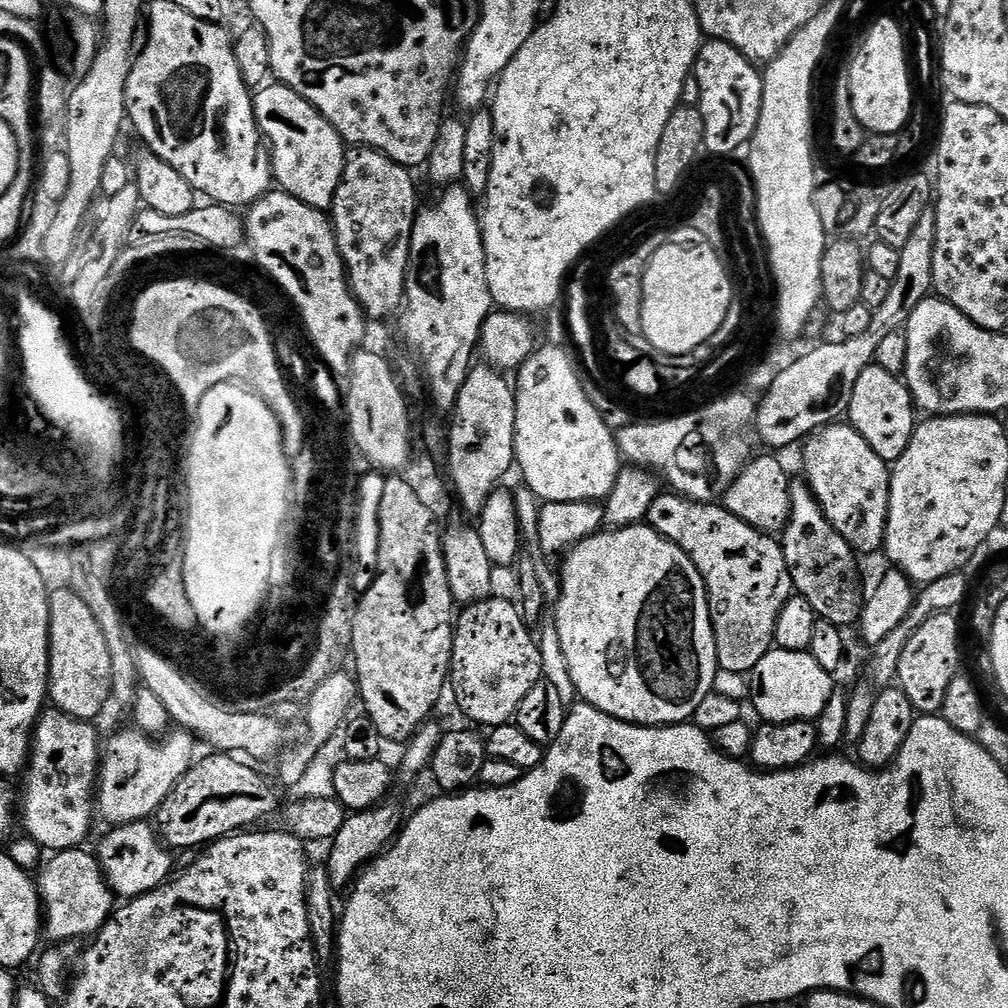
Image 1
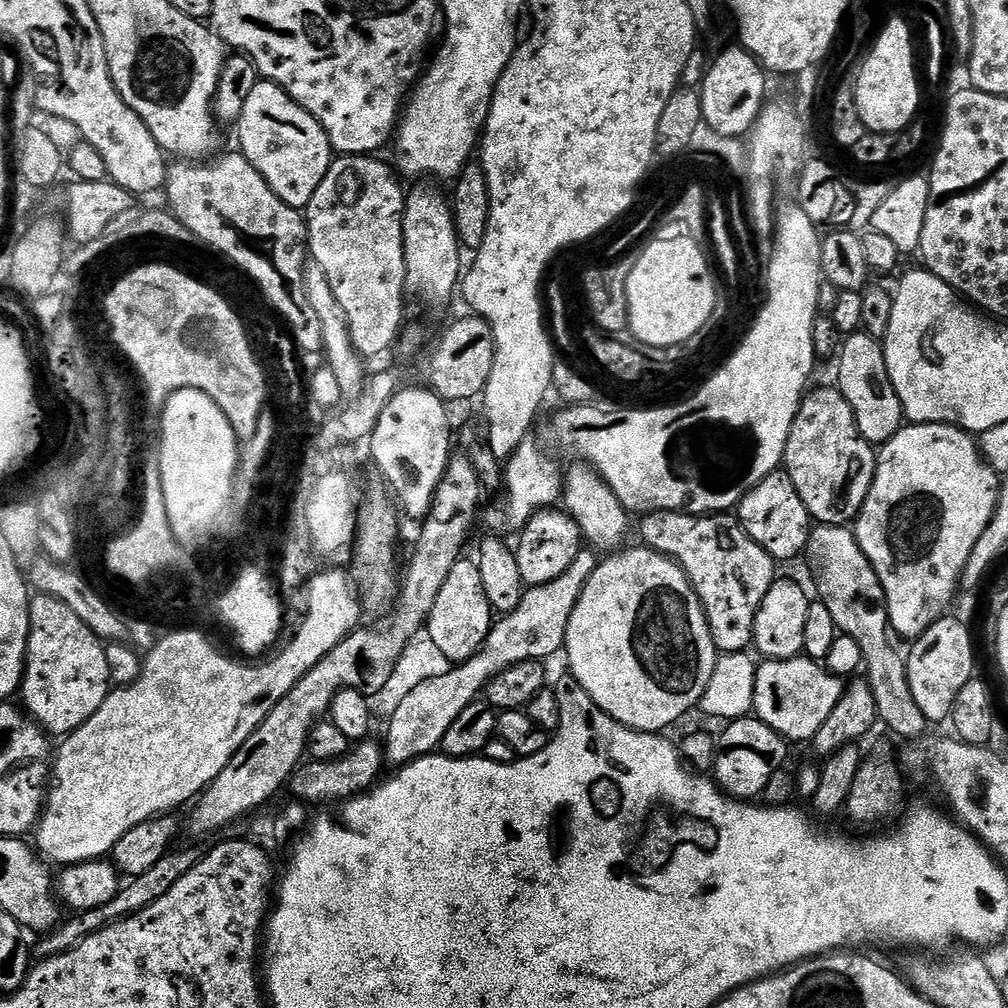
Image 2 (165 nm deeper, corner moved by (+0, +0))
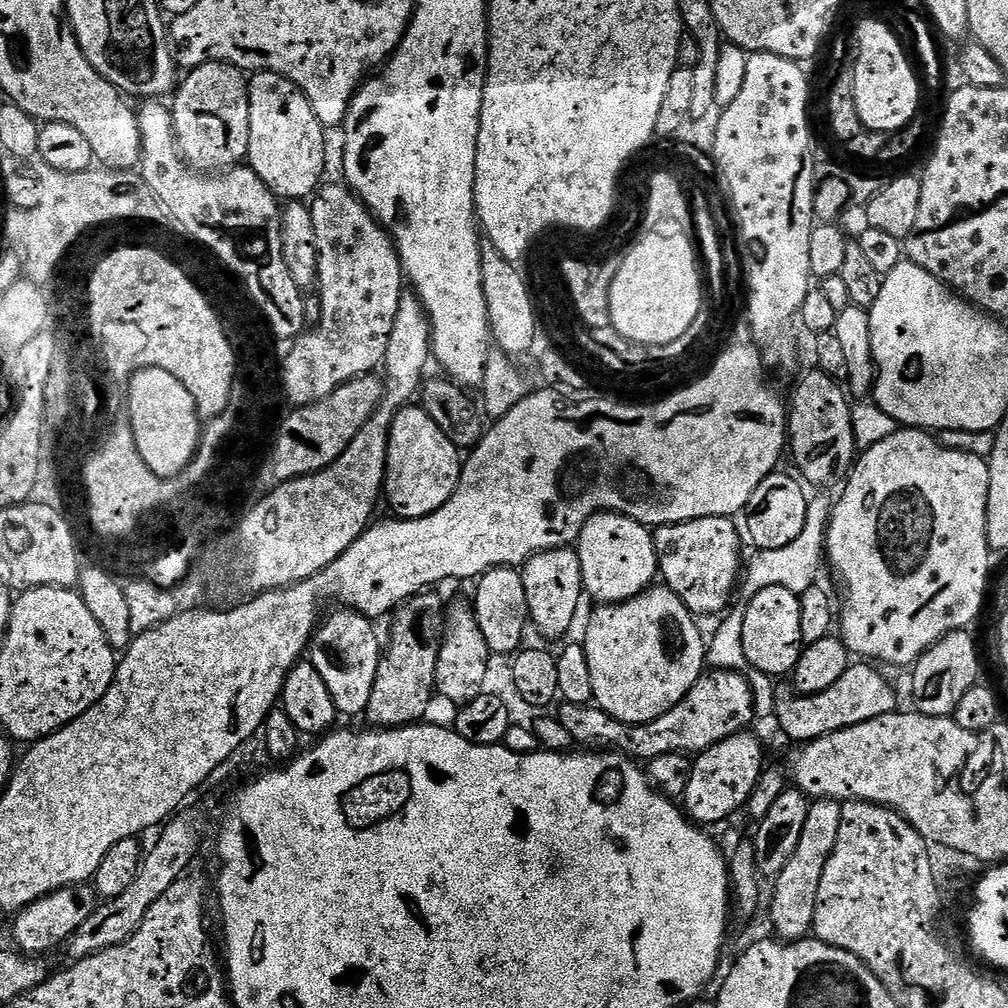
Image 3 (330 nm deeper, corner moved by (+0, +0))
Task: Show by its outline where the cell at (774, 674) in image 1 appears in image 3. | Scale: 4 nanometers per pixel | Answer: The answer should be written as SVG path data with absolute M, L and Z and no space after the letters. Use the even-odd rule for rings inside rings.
M868 662L853 663L838 682L834 682L824 692L812 695L797 694L791 687L777 687L774 720L780 723L781 730L790 739L796 740L795 742L807 742L843 728L858 726L858 722L870 722L870 718L897 711L896 692L879 670L881 671L879 667Z

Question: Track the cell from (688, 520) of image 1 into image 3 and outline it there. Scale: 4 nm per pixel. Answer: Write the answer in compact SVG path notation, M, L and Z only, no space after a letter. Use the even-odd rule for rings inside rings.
M711 516L687 520L681 524L661 524L655 529L659 575L667 588L678 594L678 598L682 598L684 605L697 618L719 617L727 613L733 603L732 595L738 592L742 580L742 532L738 524L736 529L735 523L737 524L735 519L727 516Z

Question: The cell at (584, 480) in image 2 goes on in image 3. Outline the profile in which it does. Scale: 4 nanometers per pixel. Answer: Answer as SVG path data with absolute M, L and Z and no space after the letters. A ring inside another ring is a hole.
M598 512L595 516L591 516L582 530L575 549L580 555L584 591L591 594L593 600L601 605L620 604L623 600L642 594L657 583L660 567L653 533L645 525L631 520L628 516L620 516L617 512Z

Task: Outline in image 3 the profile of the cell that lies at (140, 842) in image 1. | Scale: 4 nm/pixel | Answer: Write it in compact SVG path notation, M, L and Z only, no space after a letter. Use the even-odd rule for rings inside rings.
M91 883L75 884L46 894L46 898L38 898L38 902L32 902L30 906L15 913L16 925L12 928L12 936L17 944L15 947L25 956L47 957L47 952L52 952L55 948L63 949L74 930L78 930L78 926L82 926L82 922L86 922L86 918L90 918L97 907L98 897Z

